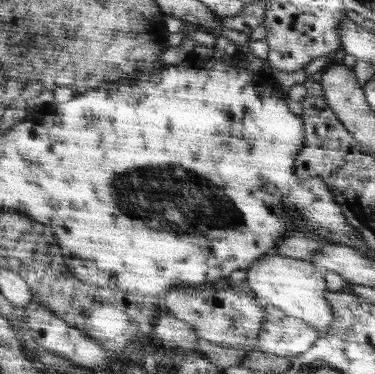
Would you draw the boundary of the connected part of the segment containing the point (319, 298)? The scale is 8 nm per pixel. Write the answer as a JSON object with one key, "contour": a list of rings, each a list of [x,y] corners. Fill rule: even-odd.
{"contour":[[[271,253],[248,268],[246,280],[258,296],[267,300],[267,304],[275,304],[289,317],[301,318],[309,322],[317,330],[321,330],[321,335],[325,335],[331,332],[335,320],[333,305],[327,299],[327,292],[330,290],[326,277],[328,271],[312,261]]]}

